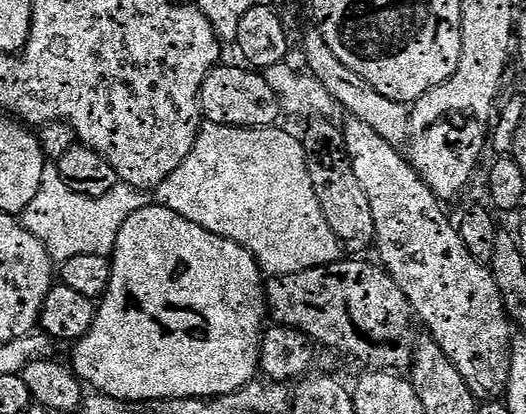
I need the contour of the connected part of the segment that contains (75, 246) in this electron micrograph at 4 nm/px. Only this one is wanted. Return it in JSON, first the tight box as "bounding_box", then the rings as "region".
{"bounding_box":[20,166,148,262],"region":[[[54,166],[43,167],[42,185],[32,198],[25,212],[21,213],[20,223],[46,248],[51,261],[65,262],[81,256],[109,257],[114,250],[114,243],[128,218],[136,210],[145,208],[148,203],[147,193],[140,188],[117,183],[112,190],[102,196],[81,196],[64,183]]]}

